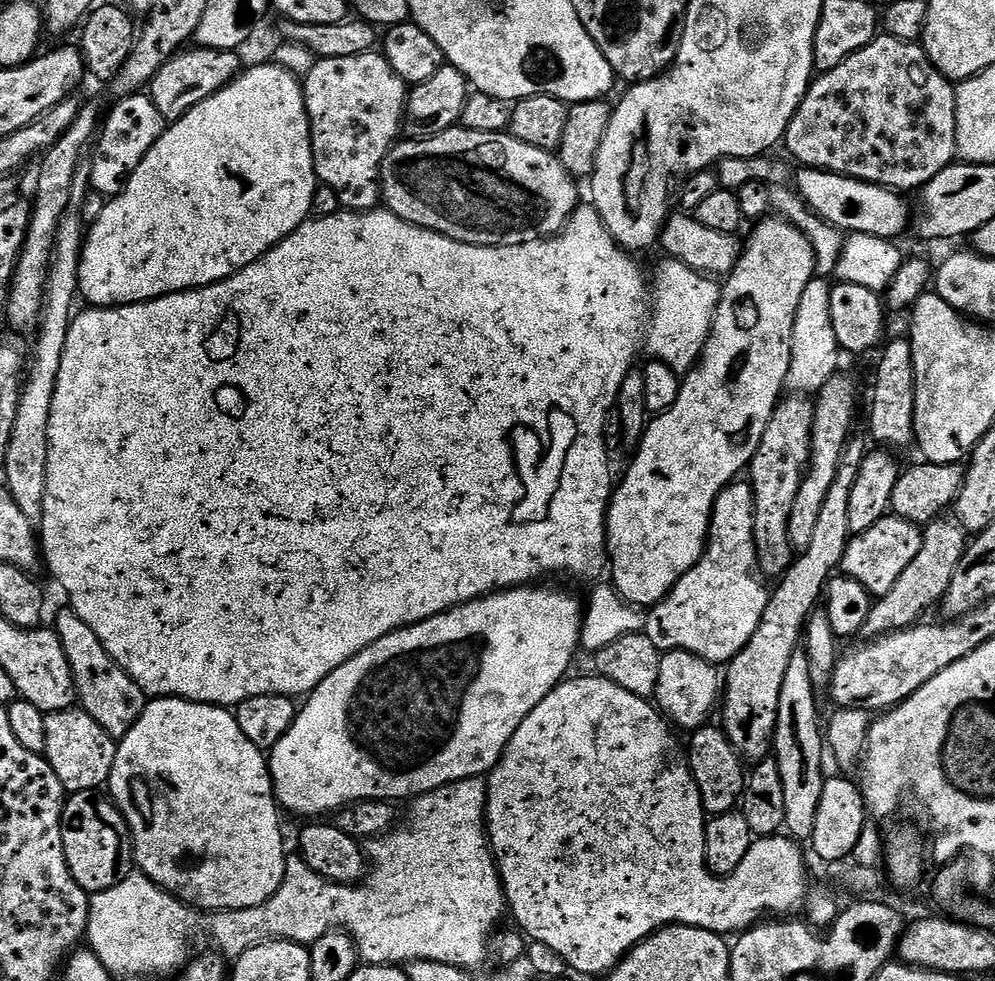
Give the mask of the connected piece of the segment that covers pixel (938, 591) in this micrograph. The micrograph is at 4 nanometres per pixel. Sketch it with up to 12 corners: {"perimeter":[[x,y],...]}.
{"perimeter":[[955,518],[923,525],[922,550],[873,603],[863,631],[911,628],[939,605],[968,550]]}

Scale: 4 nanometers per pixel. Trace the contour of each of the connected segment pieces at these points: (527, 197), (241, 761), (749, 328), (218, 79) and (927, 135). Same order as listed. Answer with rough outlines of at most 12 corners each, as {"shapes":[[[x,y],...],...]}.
{"shapes":[[[457,126],[397,142],[387,211],[522,246],[575,214],[559,155]],[[152,698],[106,788],[134,864],[196,910],[282,886],[269,757]],[[753,228],[698,367],[608,502],[610,583],[651,609],[751,465],[817,275]],[[199,46],[171,56],[150,95],[182,119],[242,71],[239,51]],[[877,35],[808,86],[783,147],[901,194],[957,159],[956,84]]]}

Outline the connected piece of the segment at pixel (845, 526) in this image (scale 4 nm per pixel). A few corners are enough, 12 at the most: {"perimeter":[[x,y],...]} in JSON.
{"perimeter":[[848,441],[810,546],[771,589],[726,665],[722,727],[769,759],[778,694],[804,624],[854,533],[850,490],[870,451]]}

